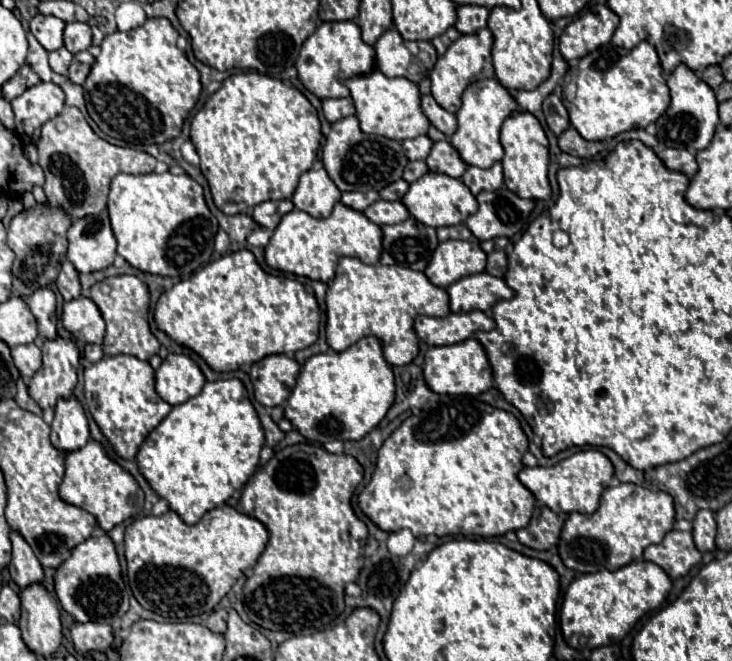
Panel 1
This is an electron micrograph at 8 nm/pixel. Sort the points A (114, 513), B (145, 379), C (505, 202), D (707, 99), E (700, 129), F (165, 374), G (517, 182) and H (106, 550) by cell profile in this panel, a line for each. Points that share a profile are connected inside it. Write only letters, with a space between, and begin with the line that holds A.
A
B
C
D E
F
G
H

